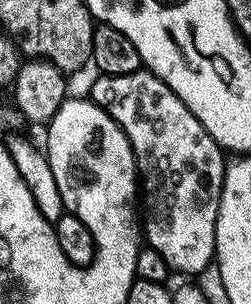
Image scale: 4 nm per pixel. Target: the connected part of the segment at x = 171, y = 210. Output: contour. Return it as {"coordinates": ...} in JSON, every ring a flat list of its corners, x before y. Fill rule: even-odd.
{"coordinates":[[141,69,134,73,126,73,125,75,100,75,96,77,96,80,92,83,90,98,92,102,97,103,98,106,124,130,132,146,132,152,136,158,138,187,142,192,142,235,146,240,147,246,153,247,158,253,162,253,162,261,166,261,168,268,173,272,181,271,184,277,196,277,192,275,198,274,199,271,206,270,207,267,211,268,216,253,216,222,218,221,220,194,222,193,224,172,226,170,225,152,214,141,214,137,210,137,210,133,206,133,206,129,202,129,198,117,194,117,194,113,190,113,190,109,186,109,186,105,182,105,182,101,178,96,176,96,159,77,153,75,152,72,147,69]]}

